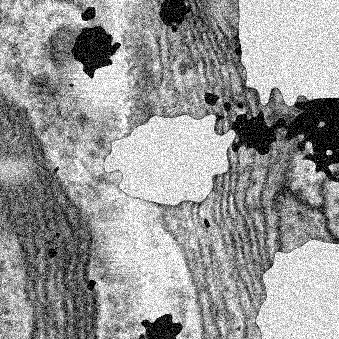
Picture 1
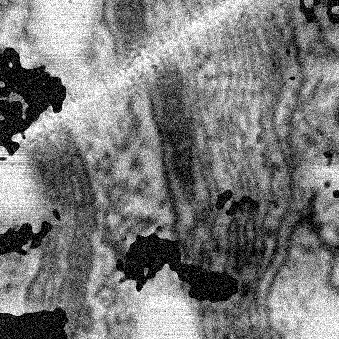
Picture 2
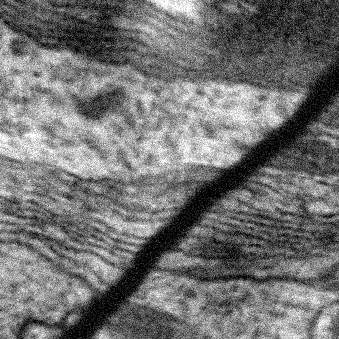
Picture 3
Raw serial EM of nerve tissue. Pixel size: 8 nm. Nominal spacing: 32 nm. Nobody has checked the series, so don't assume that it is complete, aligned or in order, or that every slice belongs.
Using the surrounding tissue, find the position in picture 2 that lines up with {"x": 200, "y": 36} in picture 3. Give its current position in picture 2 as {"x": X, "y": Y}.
{"x": 45, "y": 188}

